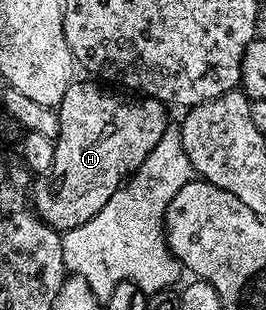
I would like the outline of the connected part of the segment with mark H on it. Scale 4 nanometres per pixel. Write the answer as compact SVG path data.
M74 80L70 88L66 88L66 96L62 96L59 105L62 111L62 125L58 135L58 165L51 172L37 177L30 186L32 209L47 226L57 232L78 228L102 211L103 206L114 196L116 190L121 188L125 179L133 175L150 156L150 152L170 125L169 107L158 99L129 96L127 93L117 92L115 89L92 82Z

